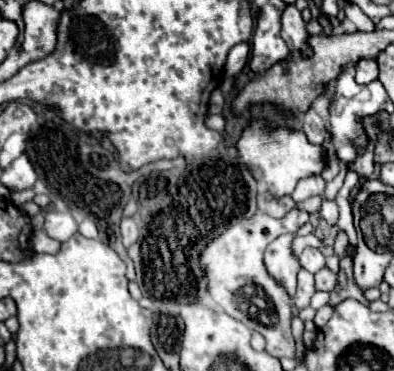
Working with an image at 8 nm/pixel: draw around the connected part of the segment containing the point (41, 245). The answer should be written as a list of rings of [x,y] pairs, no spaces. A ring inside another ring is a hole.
[[[35,230],[31,236],[31,248],[33,252],[45,252],[45,254],[55,254],[59,250],[59,242],[49,238],[43,230]]]

